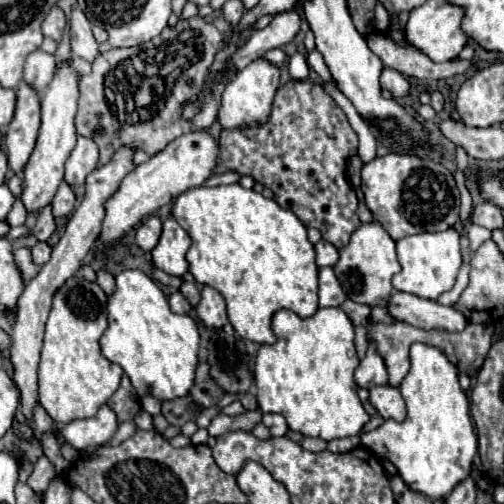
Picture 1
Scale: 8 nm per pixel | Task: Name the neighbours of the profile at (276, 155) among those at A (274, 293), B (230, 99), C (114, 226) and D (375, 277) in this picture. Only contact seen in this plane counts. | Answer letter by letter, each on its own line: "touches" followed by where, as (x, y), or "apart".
A: touches (291, 212)
B: touches (257, 123)
C: touches (216, 158)
D: touches (350, 236)

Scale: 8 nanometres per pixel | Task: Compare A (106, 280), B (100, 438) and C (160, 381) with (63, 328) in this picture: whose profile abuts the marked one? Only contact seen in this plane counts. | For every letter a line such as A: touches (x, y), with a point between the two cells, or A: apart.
A: touches (102, 290)
B: touches (84, 418)
C: touches (101, 337)

